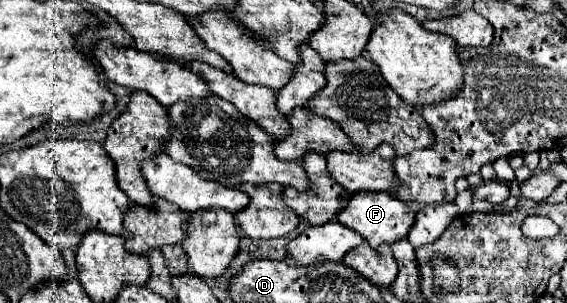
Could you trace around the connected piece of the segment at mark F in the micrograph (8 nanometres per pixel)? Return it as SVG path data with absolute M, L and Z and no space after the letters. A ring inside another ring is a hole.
M363 191L355 197L351 197L351 201L347 203L347 207L337 215L337 221L343 223L345 227L357 231L359 235L363 235L363 239L377 249L381 243L395 243L401 241L409 235L413 223L415 223L415 211L409 209L403 201L399 201L395 195L391 193L375 193L375 191Z

